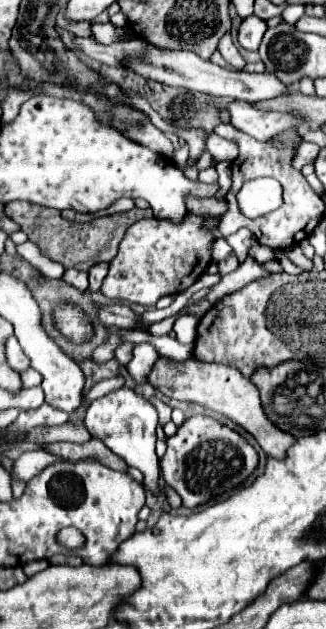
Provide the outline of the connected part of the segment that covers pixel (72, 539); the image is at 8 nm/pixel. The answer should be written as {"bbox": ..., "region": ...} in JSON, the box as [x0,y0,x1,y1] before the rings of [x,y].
{"bbox":[57,527,85,550],"region":[[[69,527],[62,529],[57,535],[58,542],[65,548],[73,550],[80,548],[78,544],[82,546],[85,543],[85,537],[76,528]]]}

